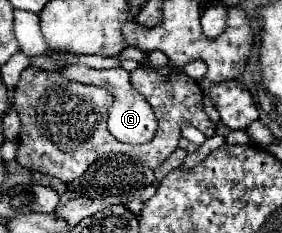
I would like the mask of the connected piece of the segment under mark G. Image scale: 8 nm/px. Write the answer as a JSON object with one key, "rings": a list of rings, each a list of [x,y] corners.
{"rings":[[[66,65],[66,67],[58,69],[58,73],[64,75],[64,79],[68,79],[68,81],[104,87],[114,95],[114,105],[108,111],[108,131],[112,131],[112,135],[118,141],[122,141],[122,143],[148,143],[152,139],[152,135],[156,133],[156,117],[152,113],[152,107],[148,105],[148,101],[142,95],[138,95],[130,87],[130,73],[128,71],[124,71],[120,67],[96,71],[96,69],[90,69],[86,65]]]}

